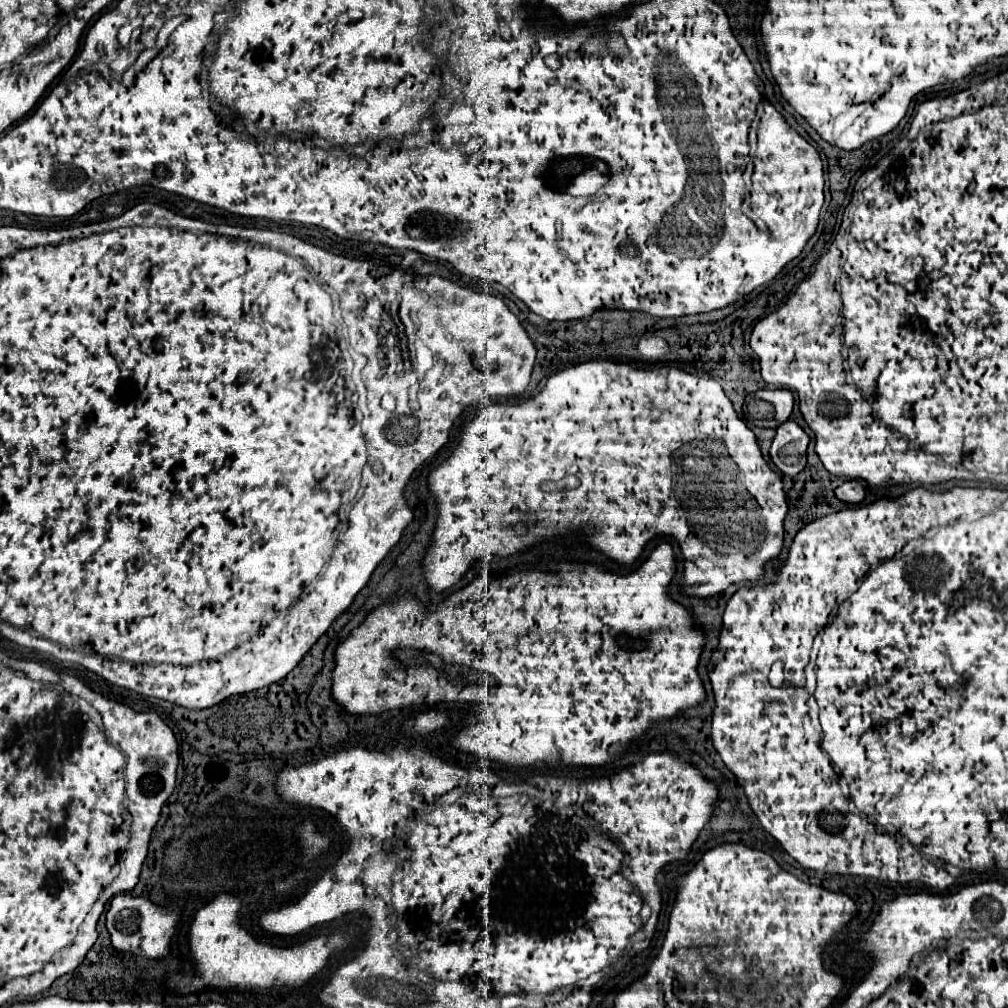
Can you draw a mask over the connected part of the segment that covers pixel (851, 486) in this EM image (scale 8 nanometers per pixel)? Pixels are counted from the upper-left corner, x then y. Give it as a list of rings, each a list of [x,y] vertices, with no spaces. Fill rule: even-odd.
[[[845,481],[835,489],[835,495],[843,503],[861,503],[865,499],[865,487],[859,481]]]

